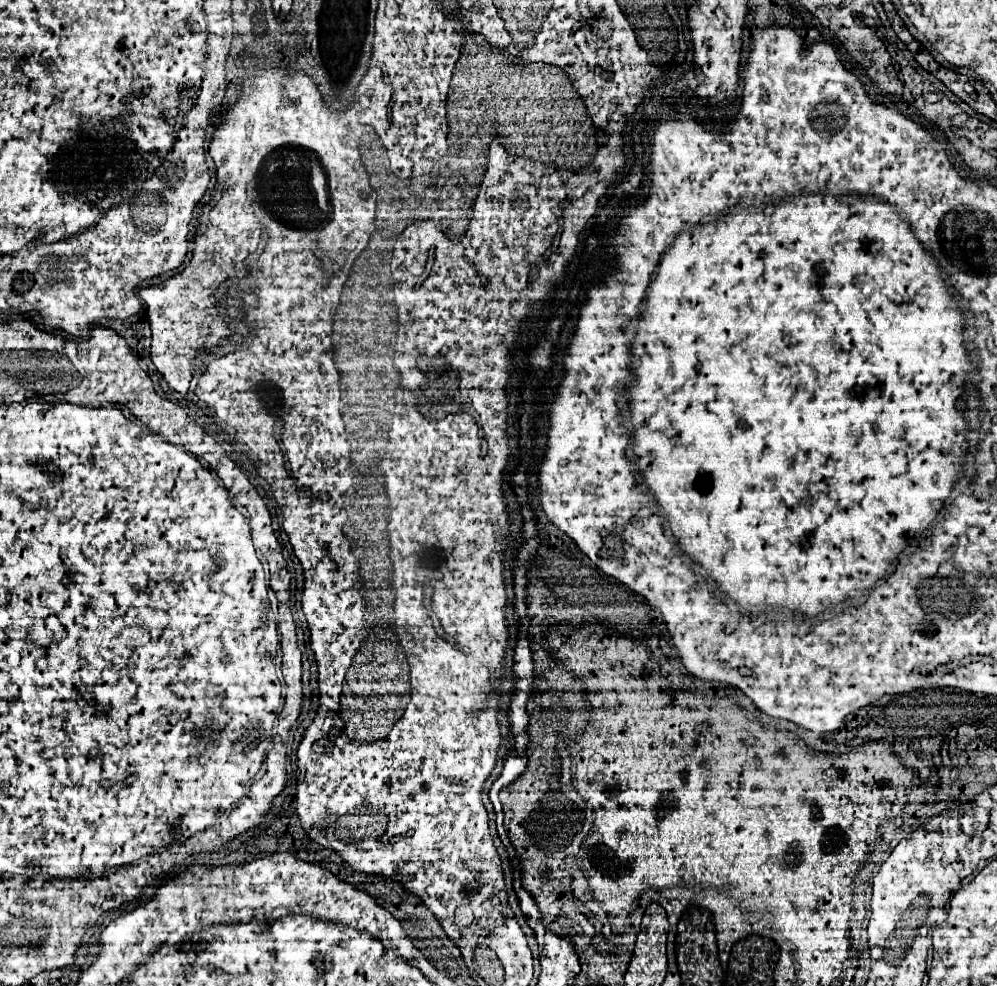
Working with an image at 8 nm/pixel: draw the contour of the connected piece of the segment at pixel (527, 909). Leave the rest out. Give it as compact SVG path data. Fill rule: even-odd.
M514 880L514 890L516 890L518 898L520 898L520 908L522 908L522 912L524 912L528 918L536 918L536 920L540 920L542 914L538 912L538 904L536 904L534 896L530 896L530 892L526 892L526 890L522 888L522 882Z

